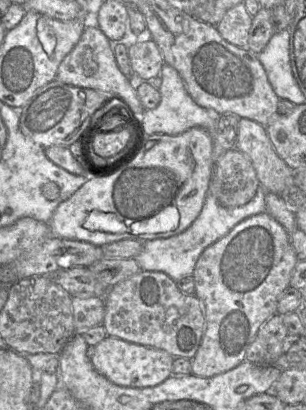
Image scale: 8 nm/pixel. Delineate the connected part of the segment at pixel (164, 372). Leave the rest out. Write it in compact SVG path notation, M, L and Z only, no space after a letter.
M107 336L92 350L93 368L109 381L124 387L154 387L173 374L174 357L162 349L128 342L118 337Z

